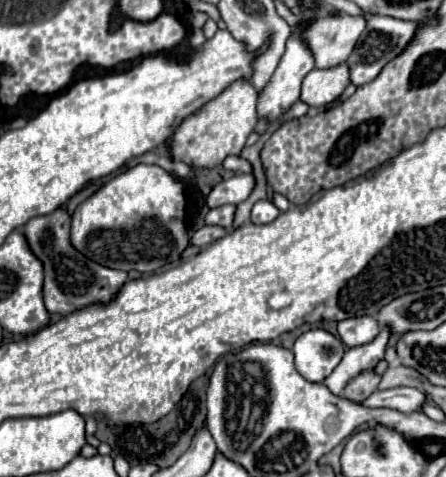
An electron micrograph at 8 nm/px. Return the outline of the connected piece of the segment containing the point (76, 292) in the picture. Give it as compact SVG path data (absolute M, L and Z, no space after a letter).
M62 209L30 219L24 225L24 235L30 249L44 265L44 301L50 313L68 315L94 303L110 303L128 281L128 275L124 271L96 265L70 245L70 215Z

